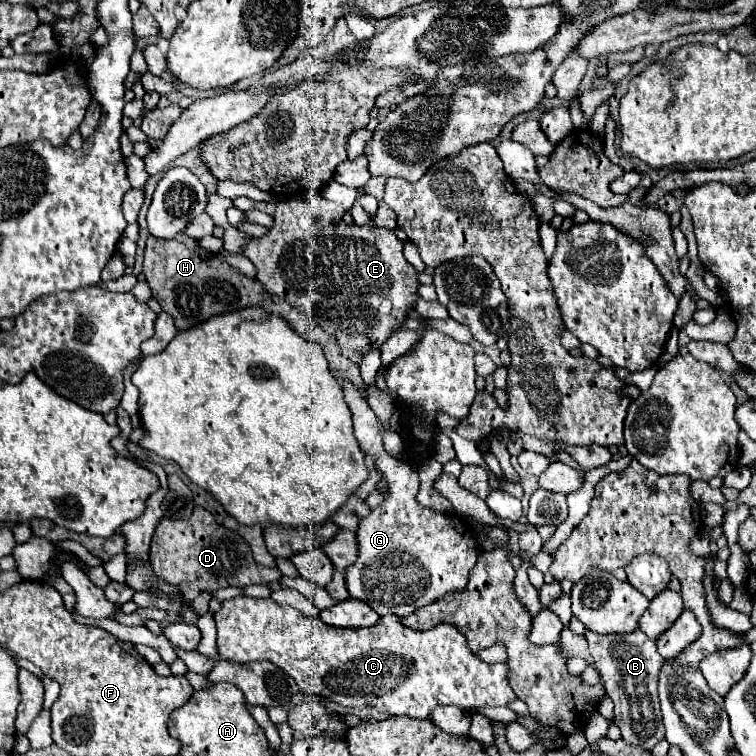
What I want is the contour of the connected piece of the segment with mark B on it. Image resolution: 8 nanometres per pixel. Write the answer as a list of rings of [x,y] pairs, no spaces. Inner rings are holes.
[[[585,629],[589,653],[603,679],[605,691],[615,703],[615,721],[623,733],[623,739],[631,745],[653,749],[665,739],[665,727],[661,721],[657,681],[661,671],[661,655],[657,653],[655,641],[649,639],[641,629],[625,635],[599,635]]]

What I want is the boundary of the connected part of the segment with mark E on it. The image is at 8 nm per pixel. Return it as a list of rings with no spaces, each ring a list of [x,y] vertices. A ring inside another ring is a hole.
[[[319,193],[313,201],[291,199],[287,203],[259,203],[247,197],[237,197],[233,199],[233,205],[241,211],[261,209],[273,217],[269,233],[261,239],[249,239],[243,249],[243,255],[257,267],[257,279],[269,293],[287,299],[293,307],[307,313],[323,331],[333,335],[341,353],[353,363],[359,363],[369,349],[381,347],[381,343],[385,343],[385,339],[403,325],[407,313],[415,309],[417,289],[421,283],[415,267],[403,257],[403,243],[391,229],[381,229],[373,223],[349,225],[343,221],[345,209],[339,203],[323,199]]]

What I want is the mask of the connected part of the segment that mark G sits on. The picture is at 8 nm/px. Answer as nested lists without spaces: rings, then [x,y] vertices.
[[[349,381],[341,385],[345,401],[353,413],[355,437],[361,449],[375,459],[375,465],[389,483],[389,499],[371,509],[371,513],[359,521],[359,557],[351,567],[347,567],[347,589],[353,599],[365,601],[381,617],[387,613],[405,617],[419,607],[435,603],[451,591],[461,591],[467,585],[467,575],[479,555],[477,533],[459,515],[421,507],[415,499],[419,491],[417,471],[383,449],[383,433],[399,431],[403,425],[403,413],[397,409],[389,421],[381,423],[363,395],[359,395]]]

